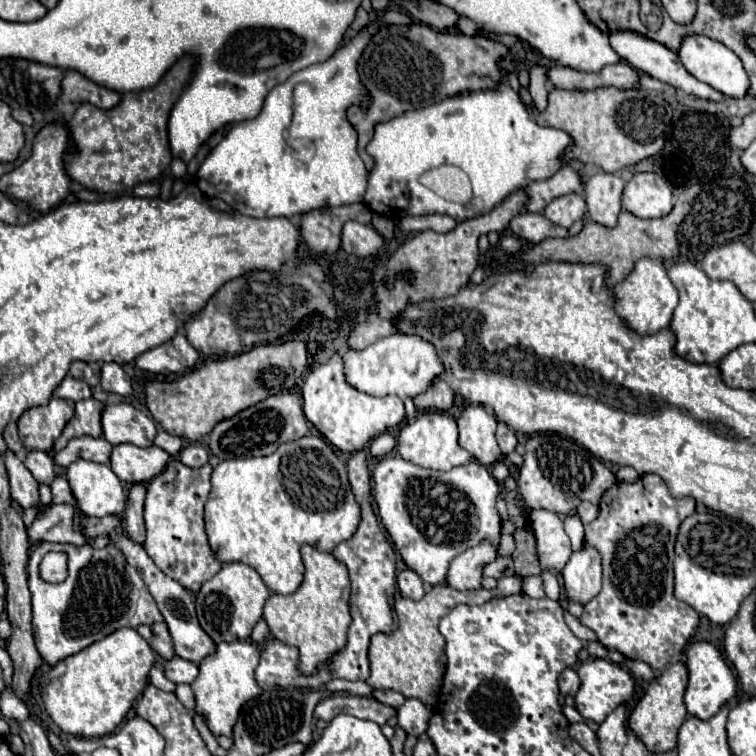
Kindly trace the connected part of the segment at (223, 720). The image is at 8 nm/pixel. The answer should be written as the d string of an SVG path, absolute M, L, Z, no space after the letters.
M234 640L216 644L216 650L198 664L200 674L192 682L192 692L196 696L196 712L204 716L212 734L232 736L232 728L242 704L262 692L262 688L254 680L258 658L260 650L256 644L252 644L250 640Z

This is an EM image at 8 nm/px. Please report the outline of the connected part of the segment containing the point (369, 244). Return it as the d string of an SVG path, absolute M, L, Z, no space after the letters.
M346 222L342 230L342 248L350 256L372 256L384 246L384 238L370 224Z

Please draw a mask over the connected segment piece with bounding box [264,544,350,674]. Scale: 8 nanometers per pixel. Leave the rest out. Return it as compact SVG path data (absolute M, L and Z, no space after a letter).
M310 544L302 546L302 560L306 574L300 588L288 596L272 594L264 604L264 618L274 638L300 650L300 670L312 674L318 664L346 646L346 632L350 626L350 578L342 562L334 560L330 552L320 552Z

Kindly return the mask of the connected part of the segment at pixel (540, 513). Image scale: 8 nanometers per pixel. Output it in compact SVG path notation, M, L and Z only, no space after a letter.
M530 510L528 528L536 536L542 570L560 572L572 554L570 538L564 532L560 516L550 510Z

